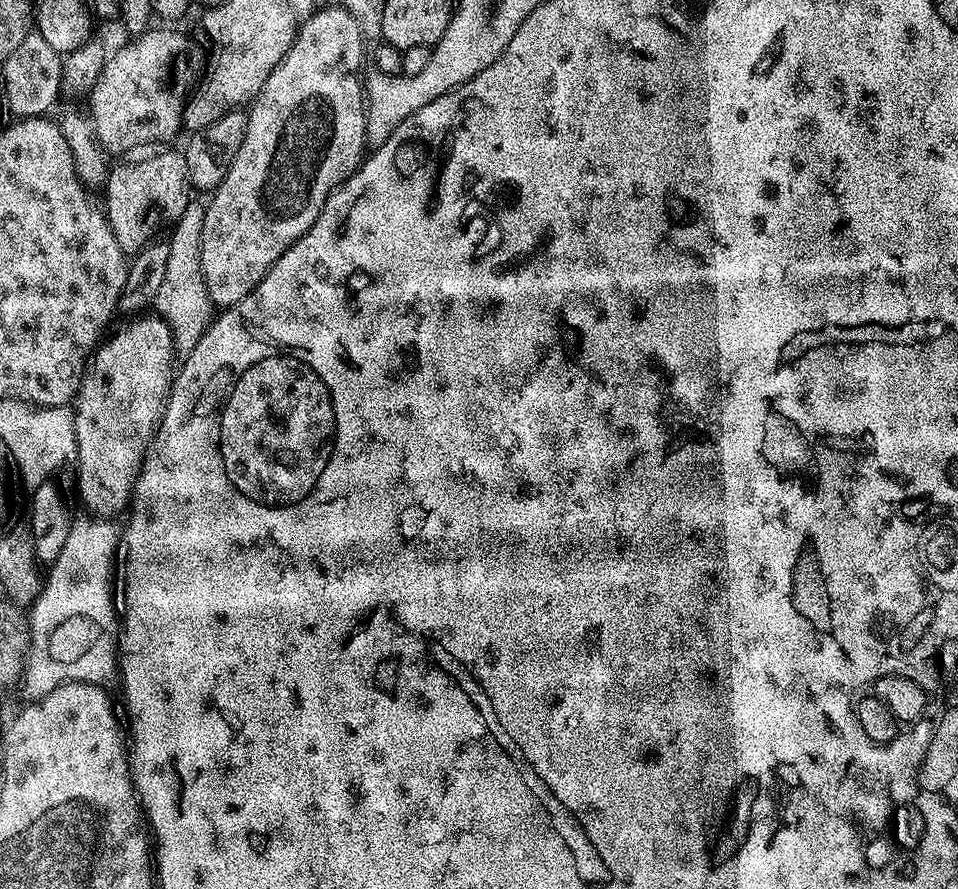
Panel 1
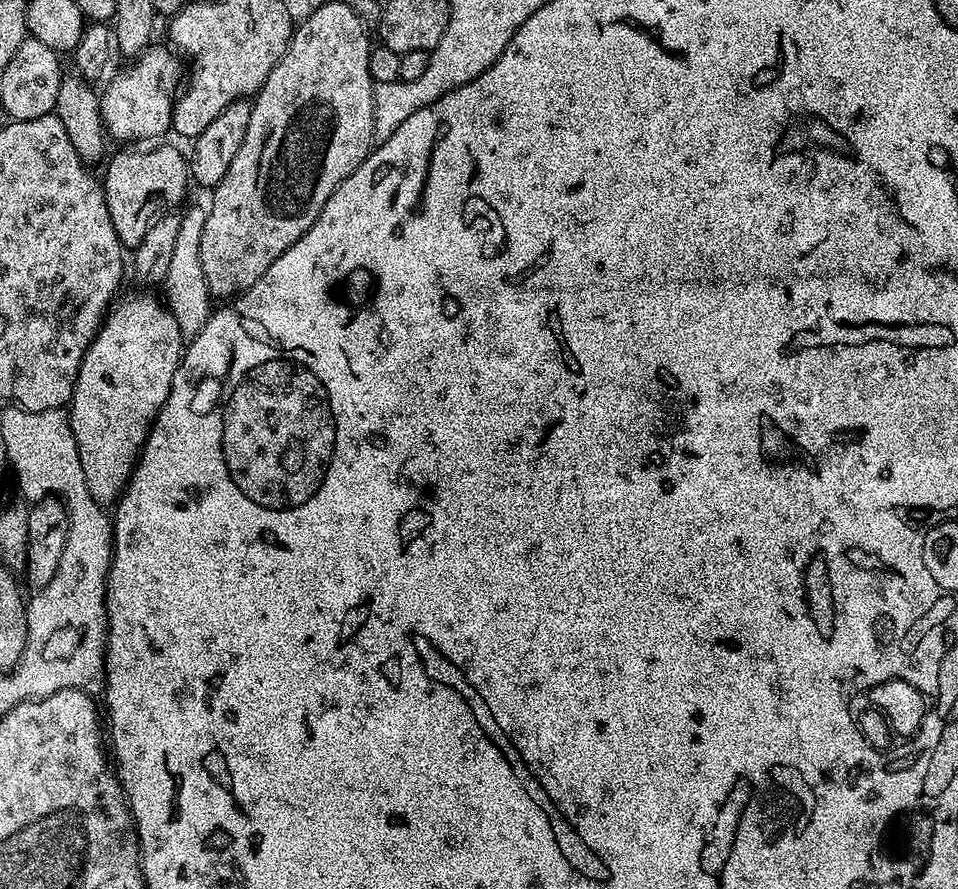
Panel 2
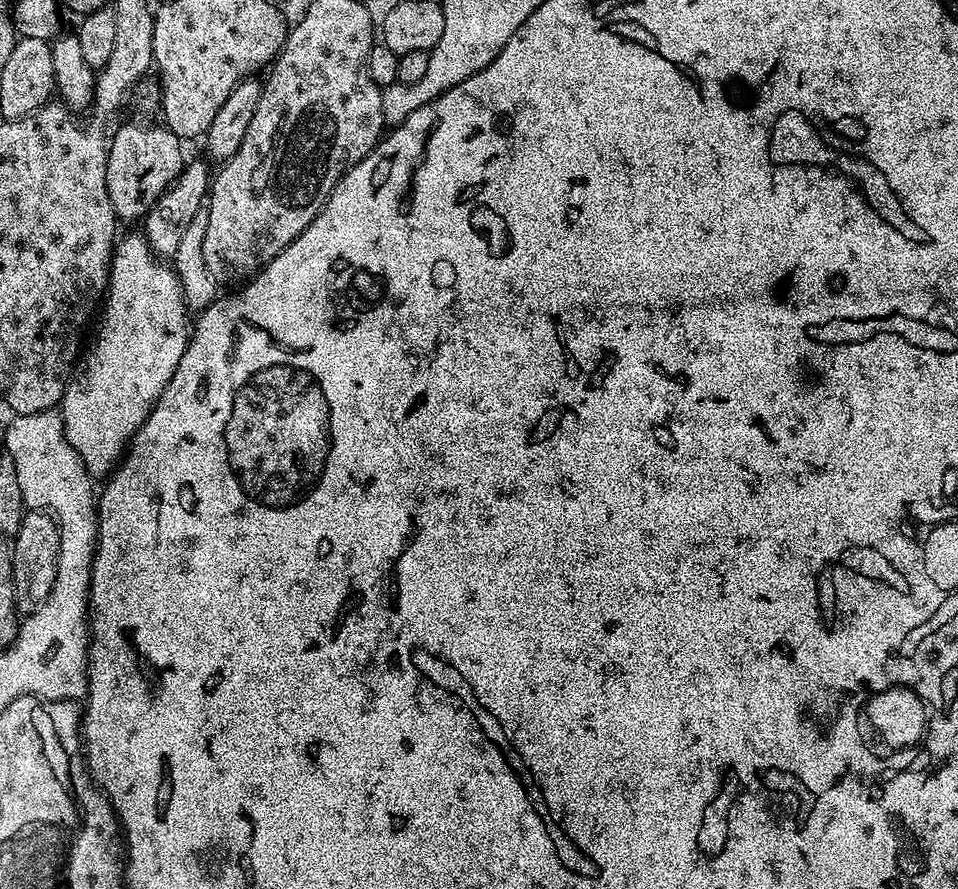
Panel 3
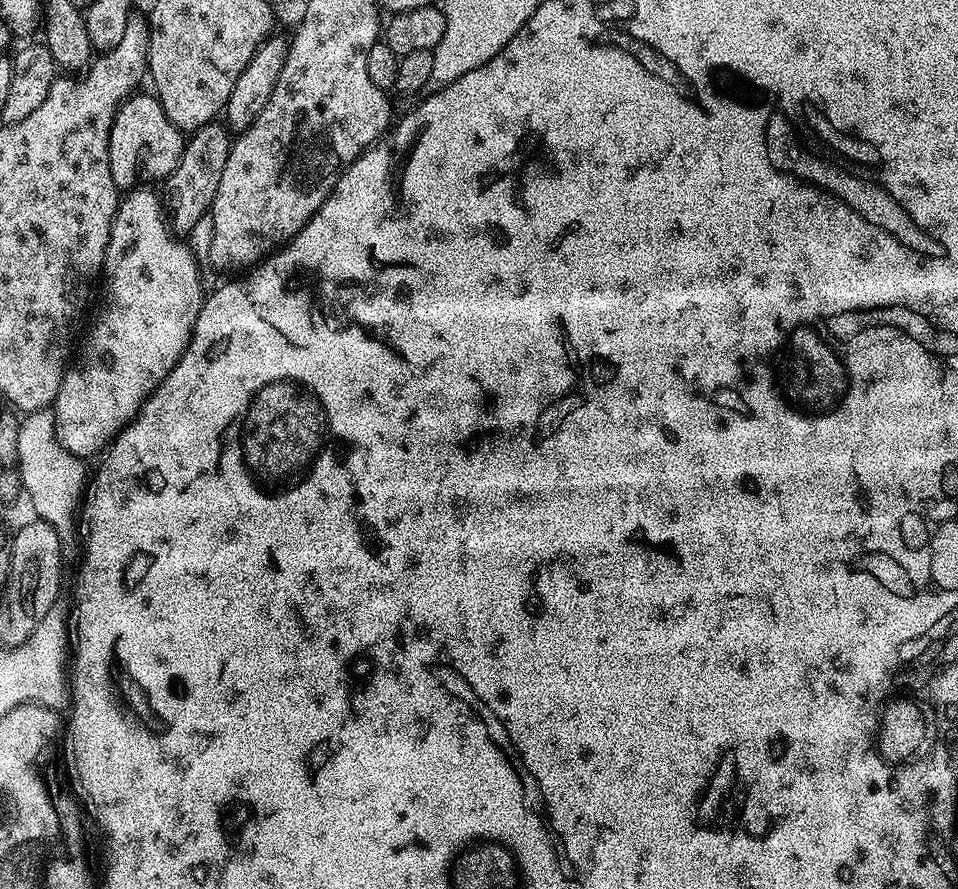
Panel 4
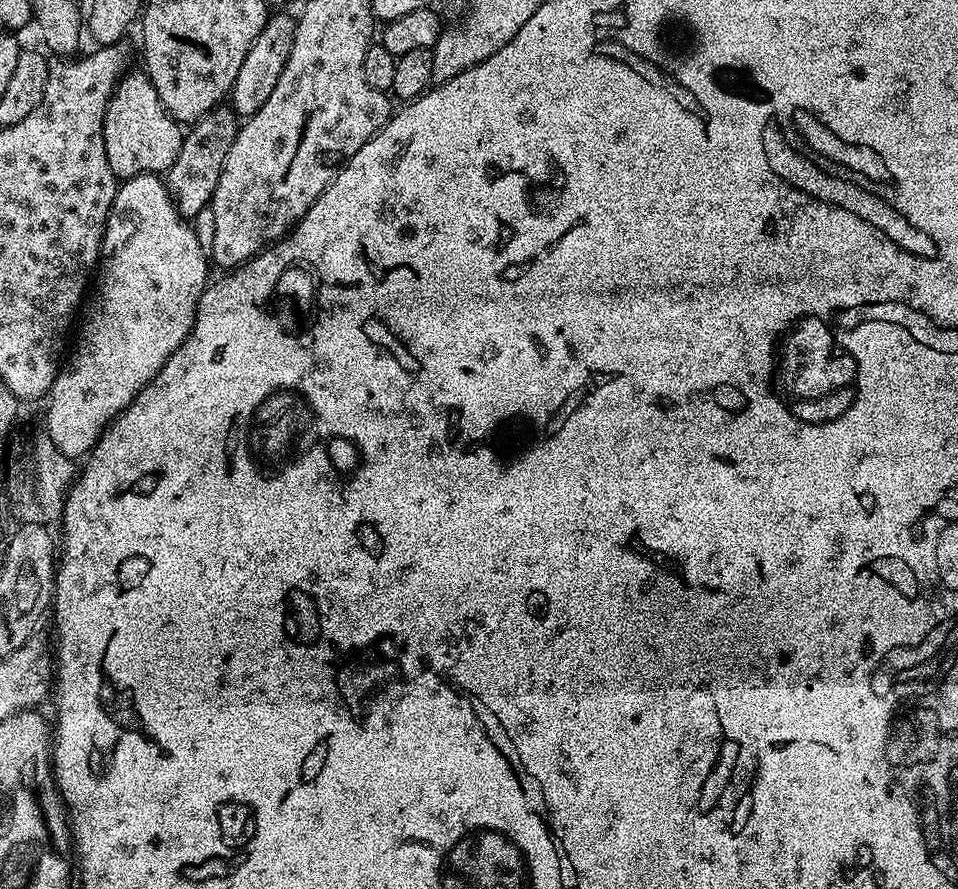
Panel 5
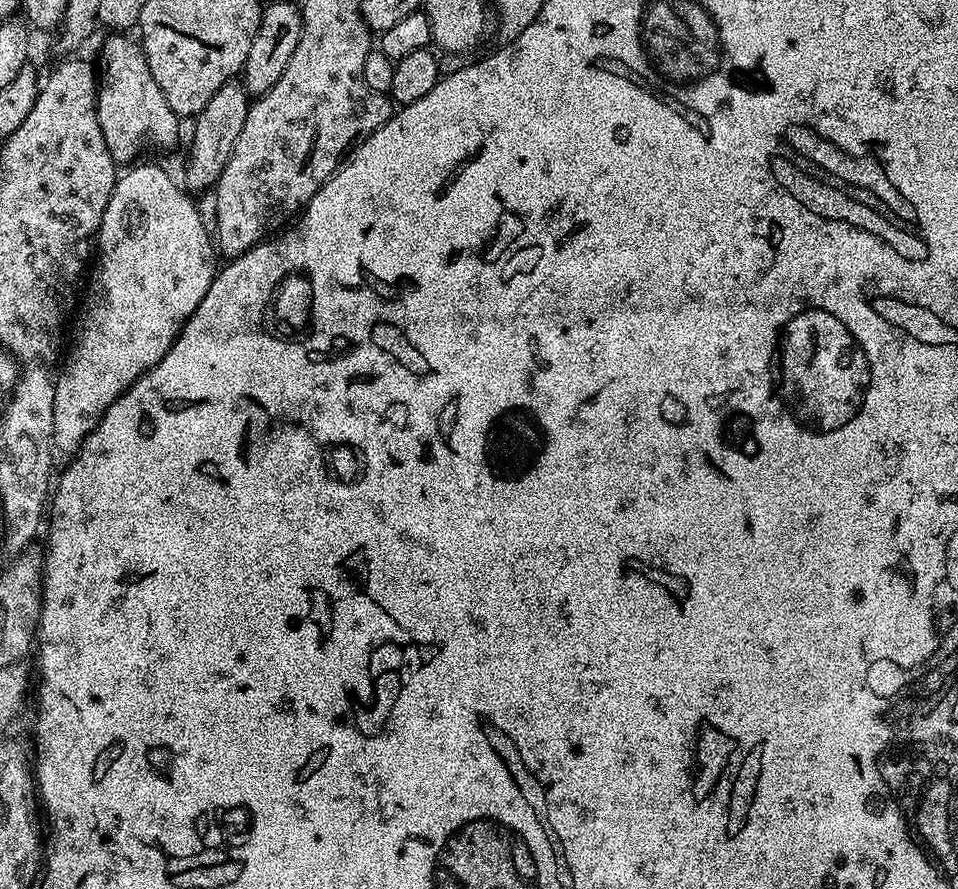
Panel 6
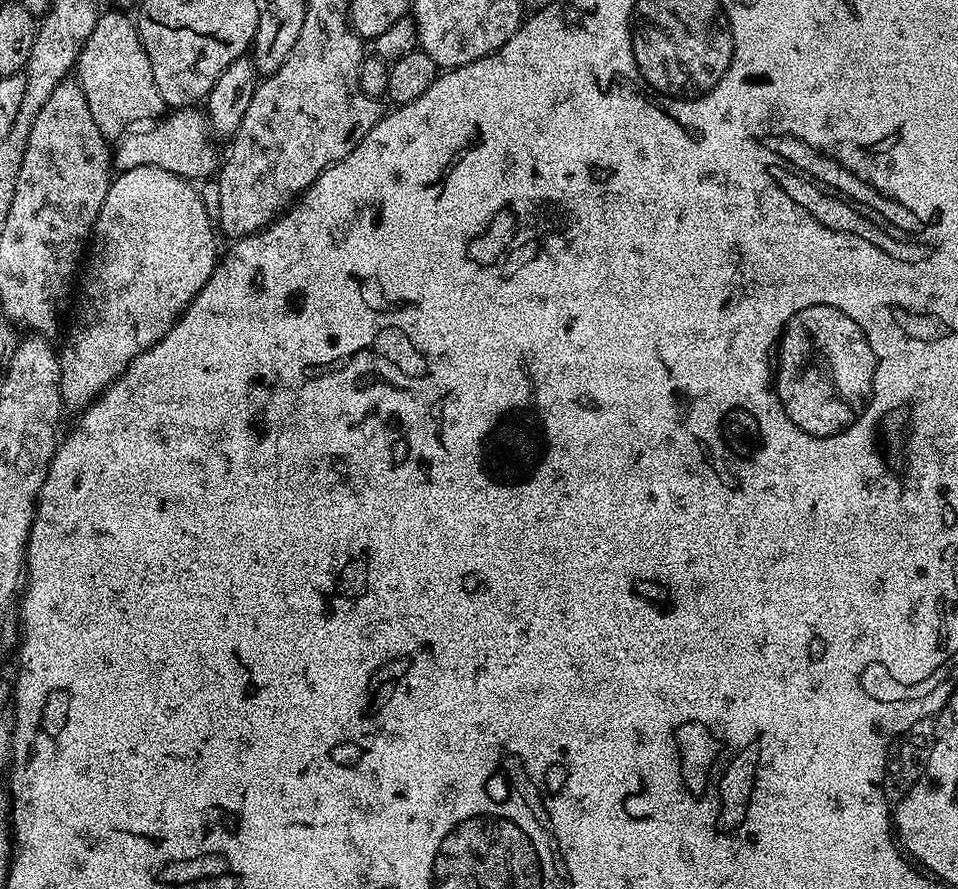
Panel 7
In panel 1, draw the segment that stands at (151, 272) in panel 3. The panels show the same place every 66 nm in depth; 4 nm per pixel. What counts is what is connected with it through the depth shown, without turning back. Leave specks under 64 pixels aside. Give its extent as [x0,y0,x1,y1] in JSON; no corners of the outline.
[74,318,174,518]

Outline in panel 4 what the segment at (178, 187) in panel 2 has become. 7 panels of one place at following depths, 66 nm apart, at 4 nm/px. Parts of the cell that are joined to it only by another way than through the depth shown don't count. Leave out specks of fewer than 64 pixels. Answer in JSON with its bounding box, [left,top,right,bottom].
[110,94,186,190]

